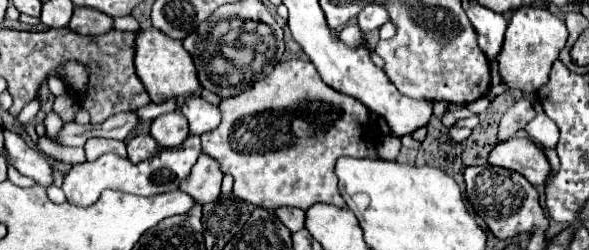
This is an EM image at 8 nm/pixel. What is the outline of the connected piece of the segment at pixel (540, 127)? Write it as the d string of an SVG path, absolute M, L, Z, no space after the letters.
M539 112L527 126L525 126L529 138L533 142L537 142L543 148L555 148L557 140L559 140L559 128L555 126L555 122L545 114Z

